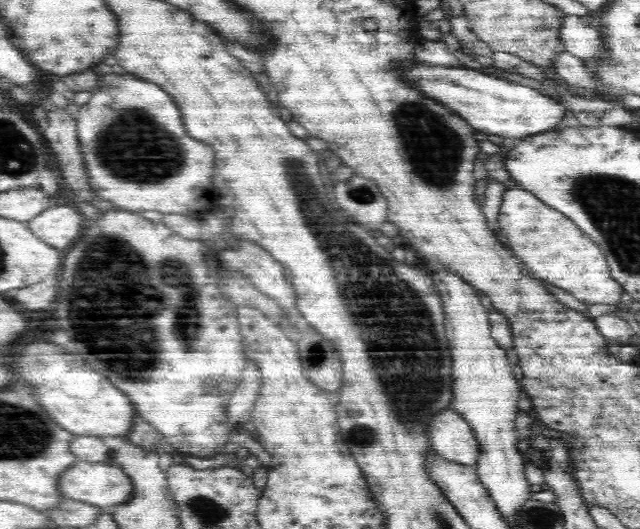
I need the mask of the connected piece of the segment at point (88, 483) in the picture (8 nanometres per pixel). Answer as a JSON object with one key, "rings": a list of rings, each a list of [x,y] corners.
{"rings":[[[78,462],[59,475],[59,489],[62,497],[90,505],[106,508],[130,501],[135,497],[135,485],[120,466],[109,462]]]}

